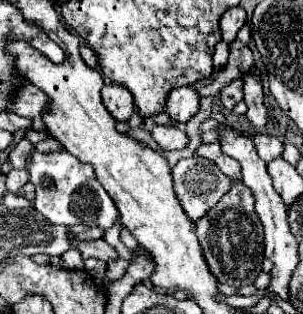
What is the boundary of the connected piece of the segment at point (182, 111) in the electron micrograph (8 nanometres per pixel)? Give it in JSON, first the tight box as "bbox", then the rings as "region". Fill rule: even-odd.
{"bbox":[165,87,199,123],"region":[[[175,87],[165,103],[165,113],[177,123],[187,123],[199,111],[199,95],[193,87]]]}

